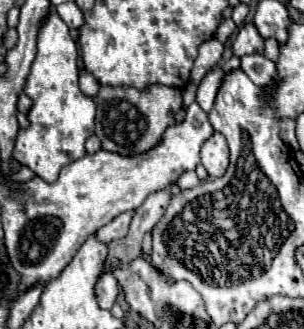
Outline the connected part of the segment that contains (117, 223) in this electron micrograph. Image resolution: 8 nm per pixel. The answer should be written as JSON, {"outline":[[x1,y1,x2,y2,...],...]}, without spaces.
{"outline":[[131,210,131,212,125,212,125,214,119,214,119,216,113,218,109,224,105,224,103,228,97,230,97,238,99,238,101,242,105,242,105,244,109,244,111,240,123,238,123,236,127,234,127,226,129,226,133,214,135,214,133,210]]}

